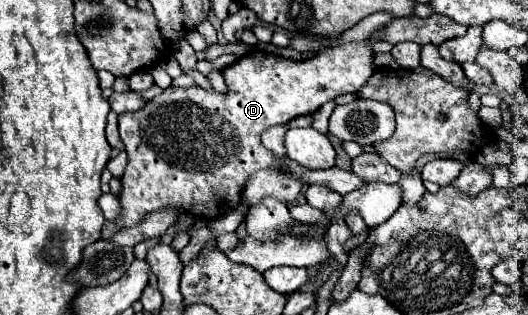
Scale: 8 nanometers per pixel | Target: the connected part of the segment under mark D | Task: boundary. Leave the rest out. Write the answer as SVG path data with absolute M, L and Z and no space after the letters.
M346 43L334 49L328 49L326 53L314 55L306 61L292 61L284 59L280 55L268 53L268 51L252 51L236 63L228 65L224 69L224 83L228 87L226 93L218 93L214 89L202 89L198 85L192 85L188 89L174 89L168 87L162 95L154 97L146 103L144 109L136 113L124 113L118 115L118 131L120 139L124 143L124 151L128 155L128 165L122 175L122 193L120 193L120 217L114 221L116 229L138 225L148 213L160 211L164 207L176 207L184 213L190 213L194 217L200 217L204 221L214 221L228 211L236 209L242 201L242 191L246 185L246 179L254 175L260 169L280 169L296 179L300 179L306 185L318 183L324 185L340 195L346 195L354 189L358 189L364 181L356 177L350 171L342 171L338 167L324 169L324 171L310 171L288 157L276 157L270 153L262 141L260 135L274 125L284 125L290 119L298 115L312 115L318 111L326 101L344 95L344 93L356 93L366 79L374 73L374 53L364 43Z

